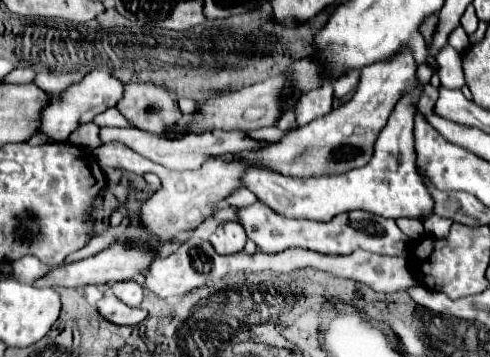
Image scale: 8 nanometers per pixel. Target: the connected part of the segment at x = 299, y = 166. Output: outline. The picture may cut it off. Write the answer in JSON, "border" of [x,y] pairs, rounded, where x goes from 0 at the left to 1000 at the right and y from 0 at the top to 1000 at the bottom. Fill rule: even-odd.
{"border":[[[822,123],[818,146],[806,157],[753,179],[737,196],[737,230],[712,286],[627,353],[594,364],[582,387],[549,415],[529,426],[496,426],[488,437],[496,437],[496,448],[529,448],[529,459],[553,459],[553,471],[565,482],[602,499],[635,499],[737,471],[757,448],[761,403],[814,275],[851,246],[851,185],[855,179],[847,174],[835,129]]]}

